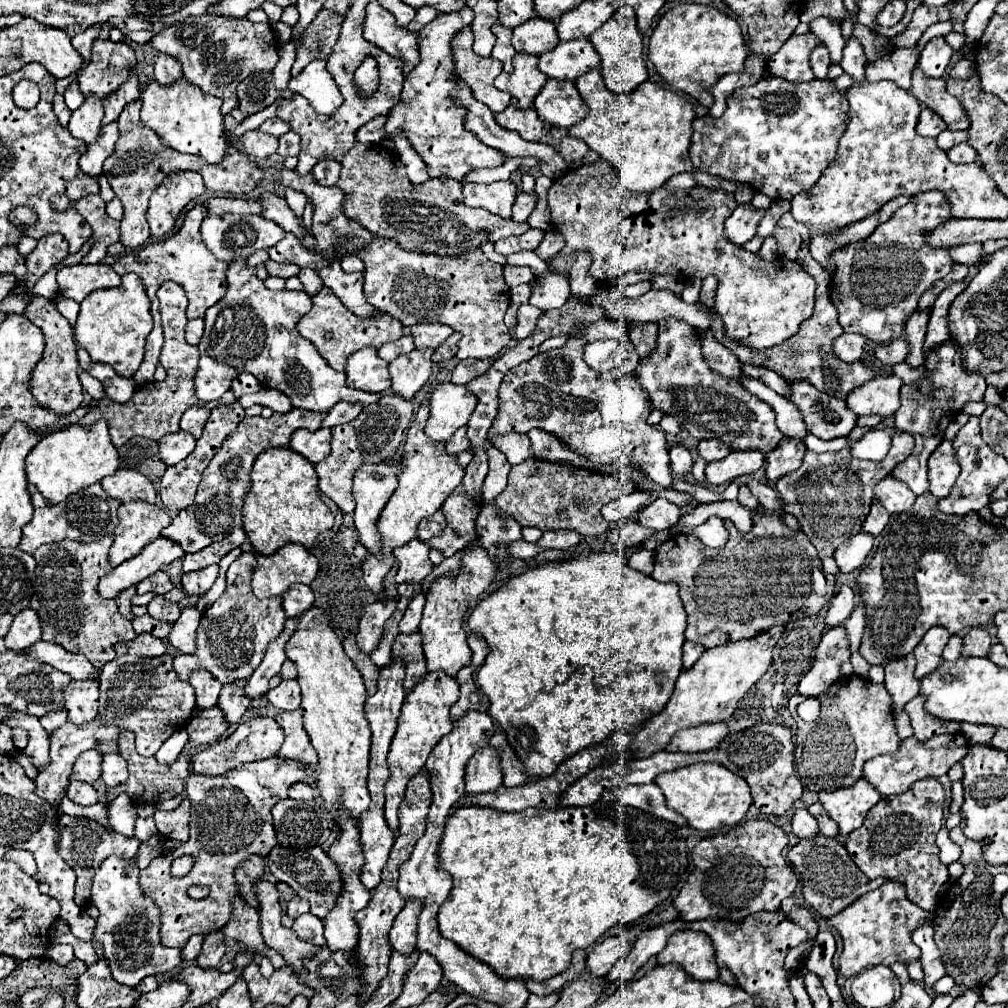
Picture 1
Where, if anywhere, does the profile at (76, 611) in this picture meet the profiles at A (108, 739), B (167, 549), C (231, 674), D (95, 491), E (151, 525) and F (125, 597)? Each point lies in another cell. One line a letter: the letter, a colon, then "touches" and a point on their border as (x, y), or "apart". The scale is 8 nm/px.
A: touches (108, 662)
B: touches (97, 587)
C: apart
D: touches (73, 540)
E: touches (109, 551)
F: touches (120, 612)

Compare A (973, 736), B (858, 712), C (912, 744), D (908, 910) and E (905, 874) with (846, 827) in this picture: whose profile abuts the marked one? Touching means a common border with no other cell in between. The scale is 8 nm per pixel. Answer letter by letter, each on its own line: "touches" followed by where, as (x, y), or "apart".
A: apart
B: touches (841, 788)
C: touches (873, 786)
D: apart
E: touches (864, 820)

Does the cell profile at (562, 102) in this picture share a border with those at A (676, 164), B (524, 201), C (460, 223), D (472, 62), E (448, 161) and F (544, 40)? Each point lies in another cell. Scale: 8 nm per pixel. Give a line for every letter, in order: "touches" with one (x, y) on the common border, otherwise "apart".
A: touches (585, 104)
B: apart
C: apart
D: apart
E: apart
F: apart

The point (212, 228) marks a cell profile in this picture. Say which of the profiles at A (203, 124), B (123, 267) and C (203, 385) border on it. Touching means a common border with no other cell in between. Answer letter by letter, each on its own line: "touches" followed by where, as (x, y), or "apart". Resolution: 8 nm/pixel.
A: apart
B: touches (206, 246)
C: touches (237, 259)

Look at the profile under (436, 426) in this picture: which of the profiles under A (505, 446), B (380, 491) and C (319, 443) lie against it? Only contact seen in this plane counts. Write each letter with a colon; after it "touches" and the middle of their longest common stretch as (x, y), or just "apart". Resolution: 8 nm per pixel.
A: apart
B: apart
C: apart

